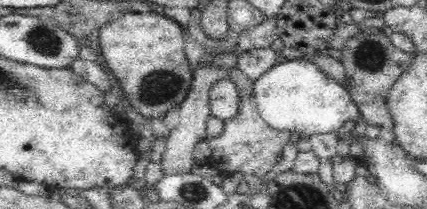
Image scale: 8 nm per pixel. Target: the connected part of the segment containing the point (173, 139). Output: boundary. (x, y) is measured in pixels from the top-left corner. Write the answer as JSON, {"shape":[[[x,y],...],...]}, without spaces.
{"shape":[[[200,65],[199,71],[195,73],[195,77],[192,79],[190,90],[180,105],[180,110],[178,111],[180,115],[179,124],[165,137],[166,148],[161,155],[161,162],[159,163],[161,164],[161,170],[163,170],[163,176],[181,175],[191,171],[191,168],[195,165],[200,164],[193,157],[193,149],[195,149],[195,143],[205,140],[207,135],[205,125],[207,116],[210,114],[209,89],[215,82],[225,78],[229,78],[229,73],[226,71]]]}

